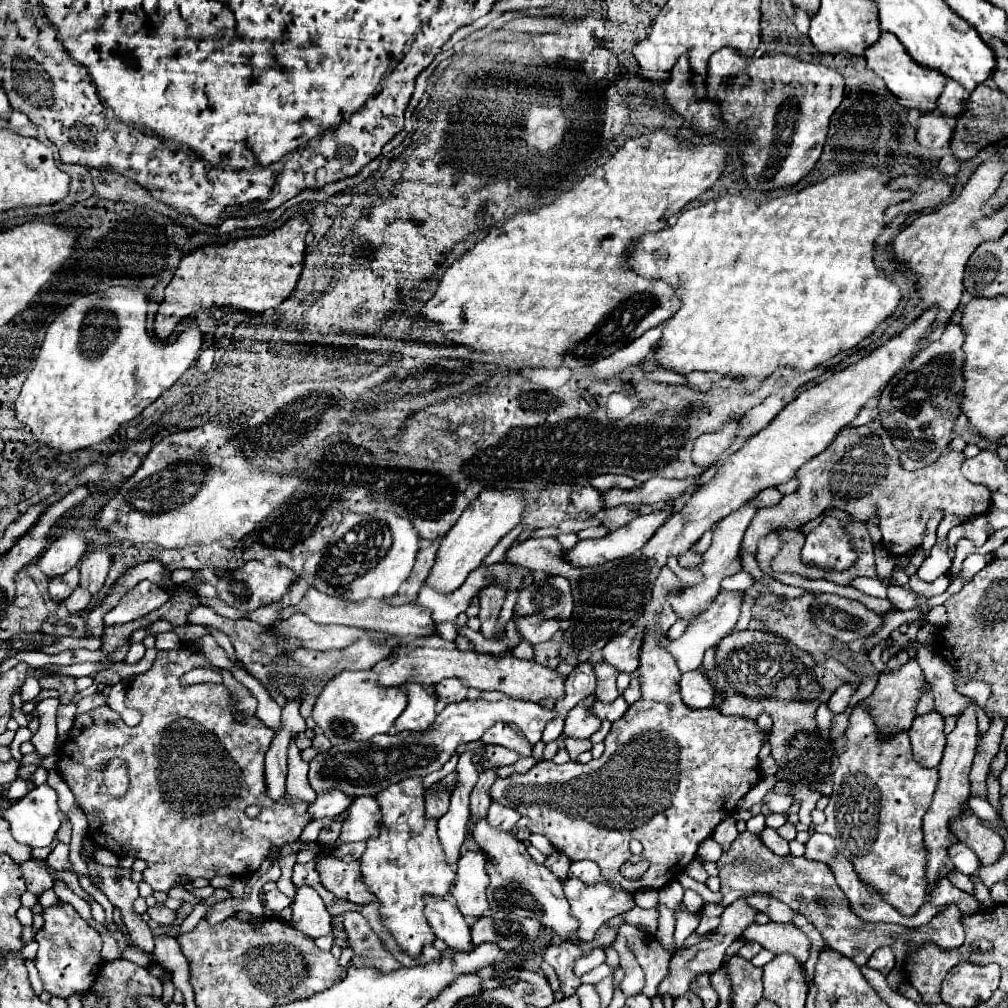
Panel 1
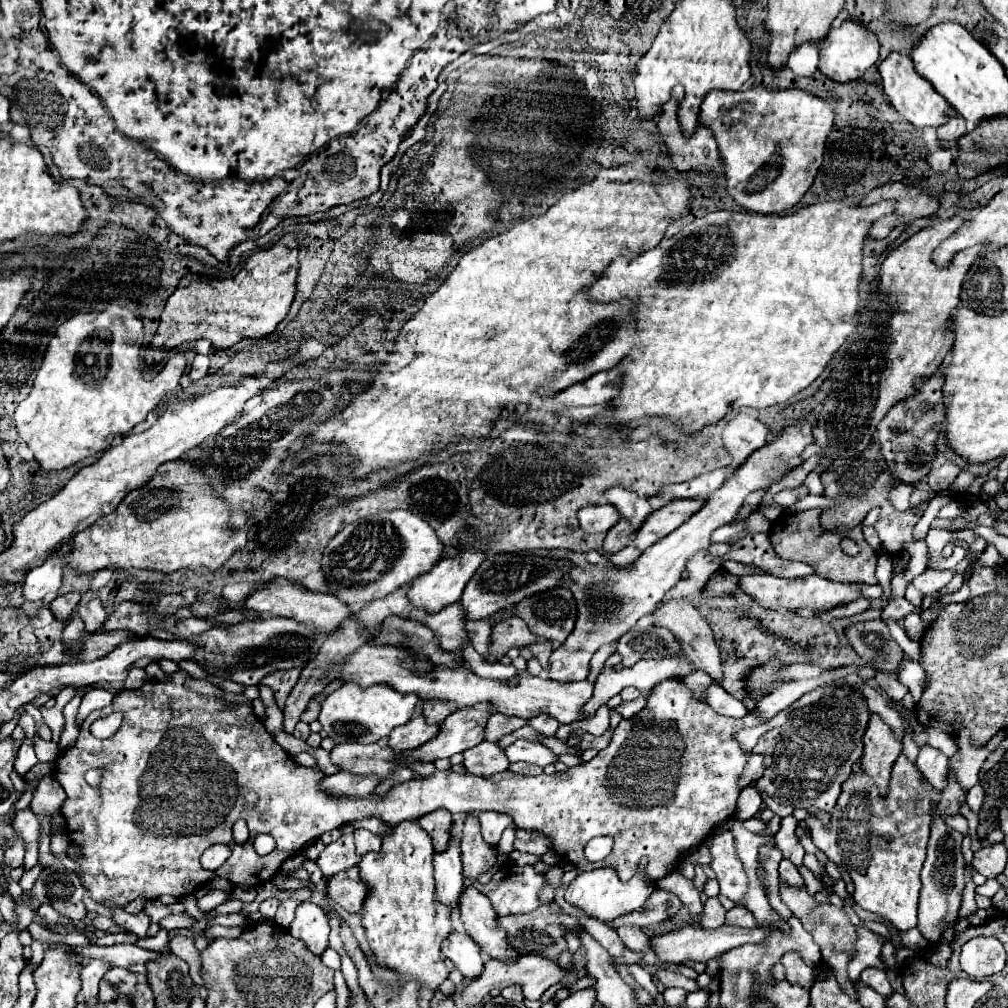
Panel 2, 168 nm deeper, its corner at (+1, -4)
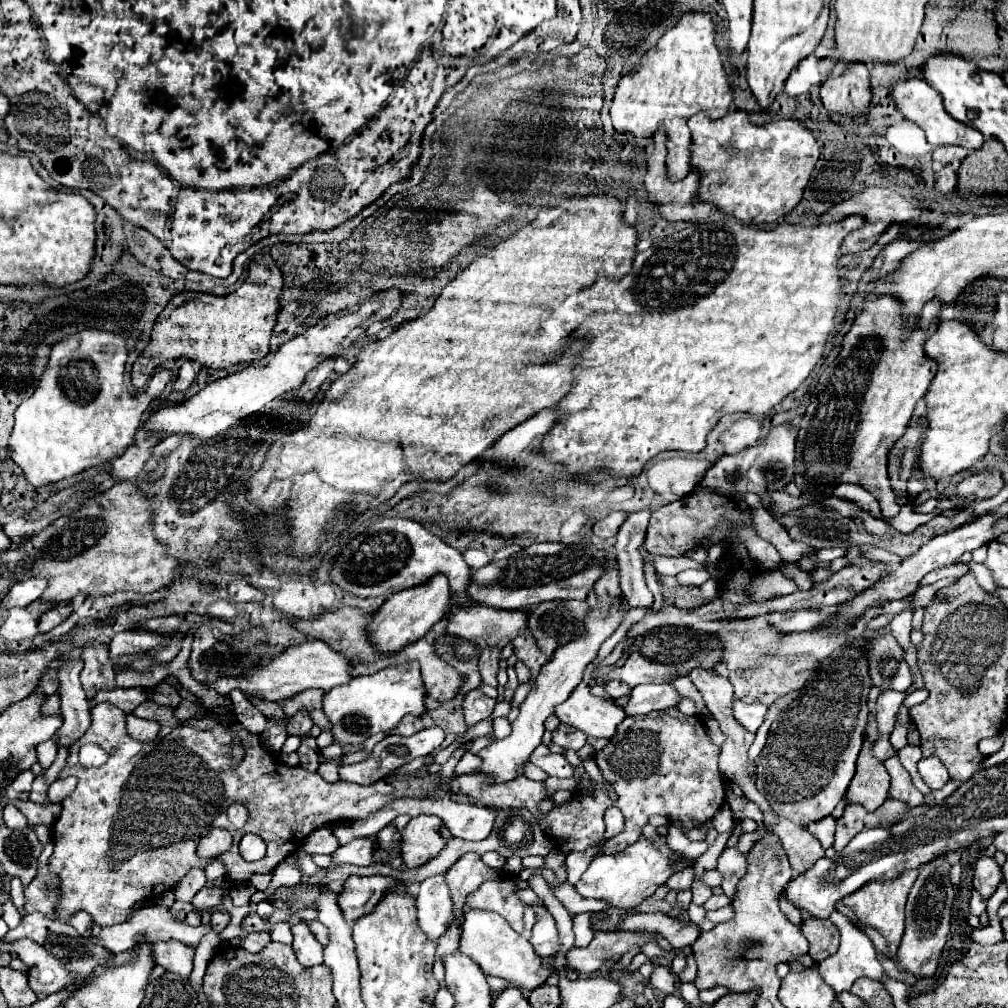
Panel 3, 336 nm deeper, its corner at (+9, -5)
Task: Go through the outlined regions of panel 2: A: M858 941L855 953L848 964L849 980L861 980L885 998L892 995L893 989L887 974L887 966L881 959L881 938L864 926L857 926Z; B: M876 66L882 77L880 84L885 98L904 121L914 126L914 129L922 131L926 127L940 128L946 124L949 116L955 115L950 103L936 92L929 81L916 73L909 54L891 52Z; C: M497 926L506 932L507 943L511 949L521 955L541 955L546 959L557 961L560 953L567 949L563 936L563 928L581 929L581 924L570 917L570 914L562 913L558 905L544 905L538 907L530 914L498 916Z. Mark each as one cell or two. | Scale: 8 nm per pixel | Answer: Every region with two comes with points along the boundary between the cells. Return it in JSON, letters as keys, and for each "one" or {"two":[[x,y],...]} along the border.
{"A":{"two":[[886,970],[876,966],[868,966],[859,975],[859,979]]},"B":"one","C":"one"}

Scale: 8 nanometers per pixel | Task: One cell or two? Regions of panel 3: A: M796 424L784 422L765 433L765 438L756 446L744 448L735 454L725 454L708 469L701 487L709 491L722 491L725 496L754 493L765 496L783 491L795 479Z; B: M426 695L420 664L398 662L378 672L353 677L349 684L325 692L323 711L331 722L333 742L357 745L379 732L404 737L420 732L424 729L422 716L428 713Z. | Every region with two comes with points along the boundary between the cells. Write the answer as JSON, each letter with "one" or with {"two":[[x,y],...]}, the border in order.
{"A":"one","B":{"two":[[421,717],[407,714],[386,732]]}}

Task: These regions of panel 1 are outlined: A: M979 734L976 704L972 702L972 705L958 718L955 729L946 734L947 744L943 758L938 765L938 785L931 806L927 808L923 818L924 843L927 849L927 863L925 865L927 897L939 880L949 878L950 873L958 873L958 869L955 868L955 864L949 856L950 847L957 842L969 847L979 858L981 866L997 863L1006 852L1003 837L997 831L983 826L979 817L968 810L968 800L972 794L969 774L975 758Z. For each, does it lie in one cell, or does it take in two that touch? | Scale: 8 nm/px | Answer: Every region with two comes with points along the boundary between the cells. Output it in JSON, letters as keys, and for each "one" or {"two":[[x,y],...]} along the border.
{"A":{"two":[[968,810],[959,818],[956,818],[949,826],[958,841]]}}

